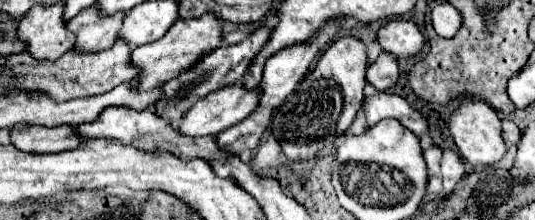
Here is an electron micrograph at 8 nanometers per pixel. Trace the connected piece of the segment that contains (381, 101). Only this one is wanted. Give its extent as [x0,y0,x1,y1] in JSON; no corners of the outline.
[366,93,428,137]

